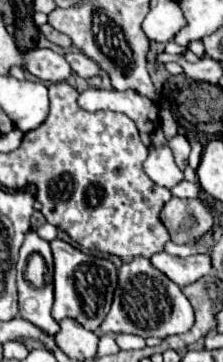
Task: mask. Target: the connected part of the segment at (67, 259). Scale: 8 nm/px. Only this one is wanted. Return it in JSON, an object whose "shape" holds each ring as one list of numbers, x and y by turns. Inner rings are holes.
{"shape":[[53,240,51,250,54,258,53,318,57,322,63,318,73,318,87,330,95,332,109,312,113,292,117,288,117,266,109,258,85,254,63,240]]}

